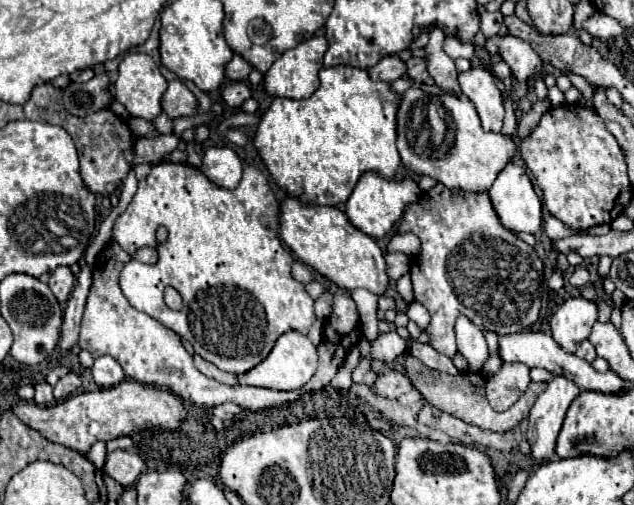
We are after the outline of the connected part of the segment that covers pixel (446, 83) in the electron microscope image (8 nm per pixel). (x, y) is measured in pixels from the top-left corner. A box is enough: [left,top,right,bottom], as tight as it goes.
[427,27,461,97]

